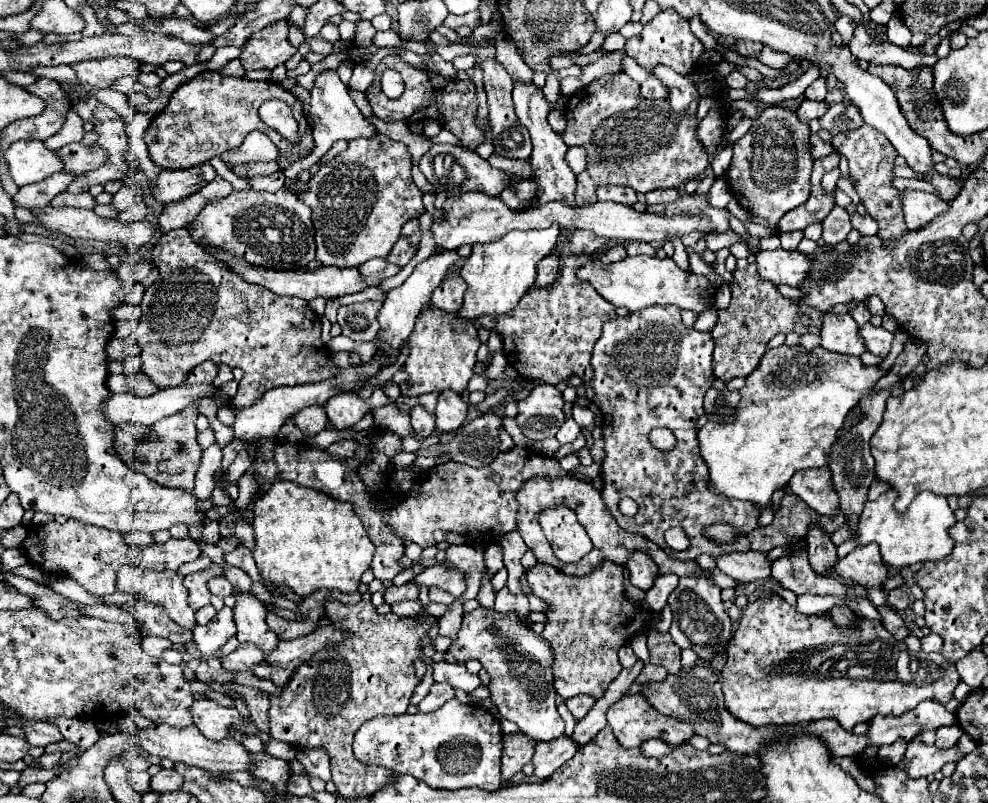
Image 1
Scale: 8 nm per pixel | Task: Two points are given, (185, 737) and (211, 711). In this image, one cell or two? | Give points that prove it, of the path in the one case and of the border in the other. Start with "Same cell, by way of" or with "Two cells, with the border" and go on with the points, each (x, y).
Two cells, with the border (196, 726), (198, 731), (205, 735), (205, 738), (213, 740), (213, 742), (220, 742), (229, 738), (239, 742)

